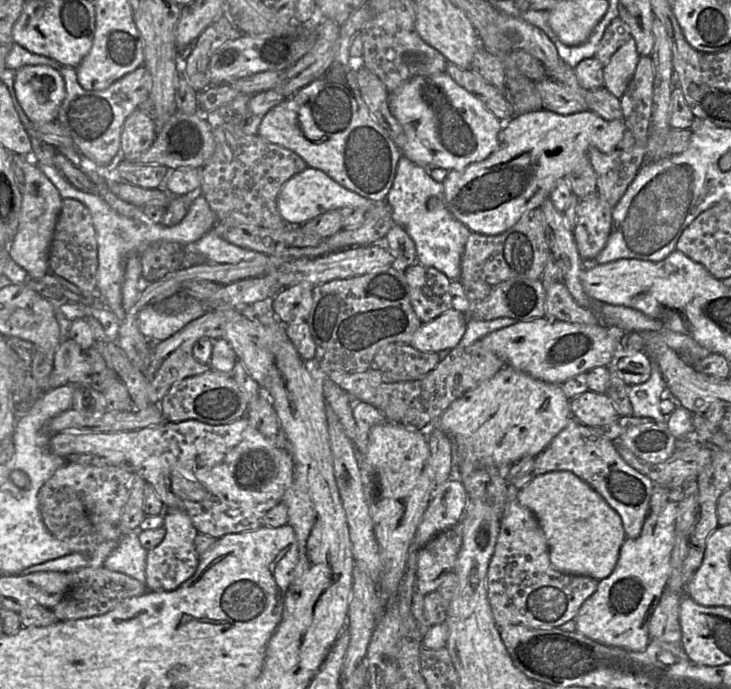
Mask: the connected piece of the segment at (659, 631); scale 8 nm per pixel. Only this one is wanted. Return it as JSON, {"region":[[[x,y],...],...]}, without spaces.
{"region":[[[668,582],[661,599],[649,619],[650,640],[681,646],[682,632],[679,620],[679,605],[682,593],[673,592]]]}

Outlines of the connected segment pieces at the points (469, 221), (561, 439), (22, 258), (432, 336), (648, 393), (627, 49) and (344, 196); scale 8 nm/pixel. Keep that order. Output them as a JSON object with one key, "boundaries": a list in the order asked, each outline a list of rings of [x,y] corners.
{"boundaries":[[[[543,109],[525,114],[515,114],[514,117],[503,124],[503,128],[500,131],[498,145],[490,156],[480,162],[472,163],[461,170],[450,170],[448,172],[444,181],[442,181],[445,206],[448,211],[471,232],[483,235],[501,234],[511,228],[526,211],[539,208],[545,199],[549,197],[550,190],[552,189],[554,183],[559,178],[567,176],[574,169],[579,160],[585,155],[588,155],[588,149],[590,147],[596,147],[603,153],[610,153],[616,149],[625,130],[626,127],[622,120],[605,120],[596,113],[588,110],[567,115],[561,115]]],[[[572,418],[550,444],[534,458],[534,476],[554,471],[570,471],[588,483],[619,514],[628,538],[637,538],[649,513],[656,484],[631,467],[618,453],[615,443],[591,432],[590,427]]],[[[12,154],[13,164],[19,166],[24,175],[22,203],[18,225],[14,236],[8,244],[9,259],[25,269],[29,278],[36,279],[48,272],[48,255],[56,222],[61,212],[63,199],[58,189],[40,170],[23,156]]],[[[450,309],[423,324],[413,335],[410,345],[422,352],[441,352],[455,348],[466,331],[464,313]]],[[[653,363],[650,379],[642,384],[627,385],[626,393],[633,406],[633,416],[649,417],[657,423],[665,423],[669,415],[662,413],[660,402],[662,393],[667,388],[661,370]]],[[[628,40],[603,66],[603,88],[621,98],[634,75],[639,57],[635,41]]],[[[307,167],[284,183],[278,193],[276,203],[280,216],[287,224],[302,225],[330,210],[350,207],[360,208],[367,212],[376,202],[342,187],[323,171]]]]}

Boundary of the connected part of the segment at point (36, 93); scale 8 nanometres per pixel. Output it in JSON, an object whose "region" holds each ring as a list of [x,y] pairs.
{"region":[[[25,65],[16,71],[13,90],[31,123],[56,121],[65,97],[64,78],[57,69],[47,65]]]}

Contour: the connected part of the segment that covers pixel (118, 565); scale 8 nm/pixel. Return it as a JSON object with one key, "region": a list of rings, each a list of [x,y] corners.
{"region":[[[137,531],[131,532],[121,537],[119,544],[103,565],[109,570],[121,572],[145,584],[147,553],[148,550],[139,542]]]}

